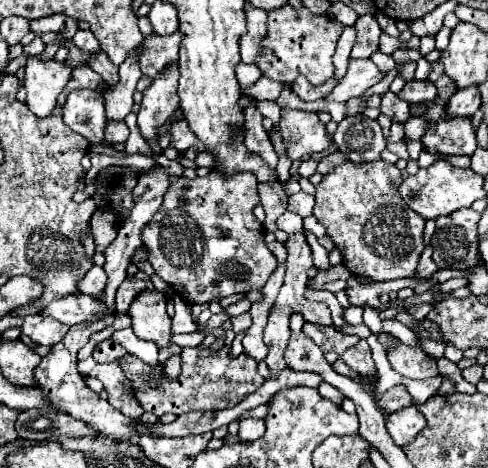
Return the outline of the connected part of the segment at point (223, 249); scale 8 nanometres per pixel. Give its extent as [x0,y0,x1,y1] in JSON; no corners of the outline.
[142,170,278,304]

